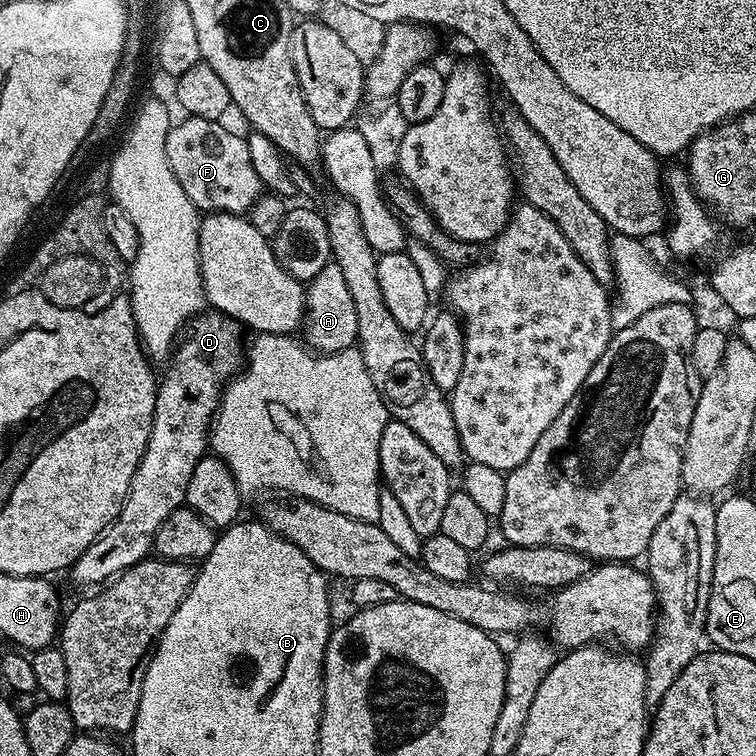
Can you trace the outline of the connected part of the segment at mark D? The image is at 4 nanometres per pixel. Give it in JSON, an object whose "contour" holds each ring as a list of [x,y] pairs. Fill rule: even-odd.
{"contour":[[[215,310],[201,312],[180,329],[167,361],[168,373],[162,376],[156,389],[156,409],[150,438],[146,442],[138,470],[130,482],[126,502],[114,523],[72,563],[70,575],[74,583],[100,586],[134,566],[139,560],[149,559],[156,543],[156,531],[162,526],[162,522],[166,522],[166,518],[170,518],[170,514],[174,514],[174,510],[185,503],[186,486],[190,486],[194,466],[198,466],[200,459],[209,451],[210,429],[216,418],[216,409],[220,407],[221,395],[228,381],[246,363],[246,340],[244,344],[240,332],[242,333],[241,325]]]}

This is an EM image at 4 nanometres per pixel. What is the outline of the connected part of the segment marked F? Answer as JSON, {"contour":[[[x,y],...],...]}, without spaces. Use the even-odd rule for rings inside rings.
{"contour":[[[185,115],[184,120],[177,119],[172,129],[166,134],[166,162],[170,162],[170,170],[174,170],[174,178],[178,178],[178,186],[186,190],[186,198],[194,202],[201,213],[234,212],[247,213],[248,208],[262,194],[262,185],[258,173],[254,170],[254,162],[250,162],[250,150],[247,139],[243,135],[223,128],[220,120],[207,120],[197,116]]]}

